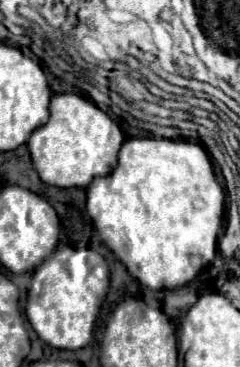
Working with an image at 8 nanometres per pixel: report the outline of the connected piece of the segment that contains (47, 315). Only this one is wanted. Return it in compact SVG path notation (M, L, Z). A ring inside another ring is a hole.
M70 246L58 248L32 276L32 286L26 302L26 316L36 334L52 348L80 350L92 340L98 306L108 292L108 264L90 250Z

